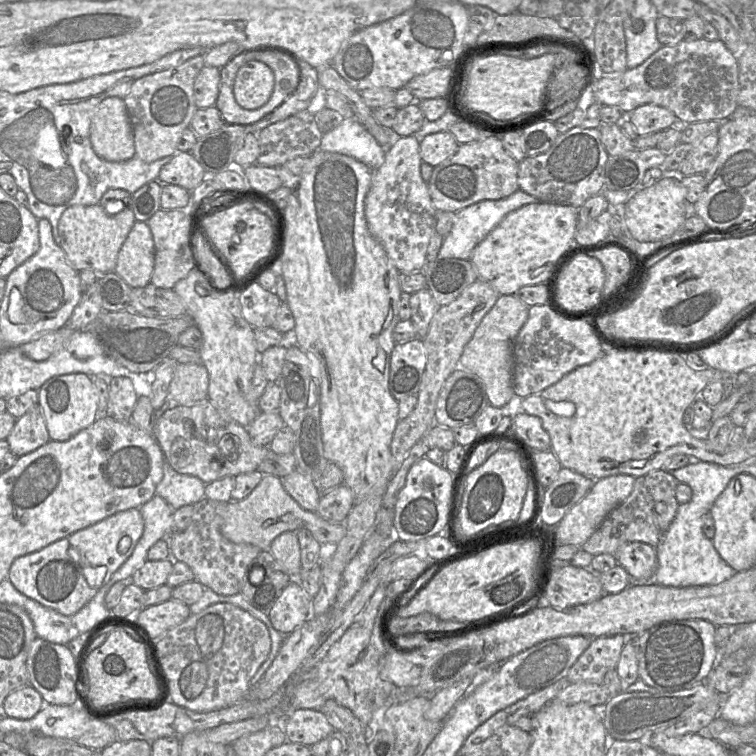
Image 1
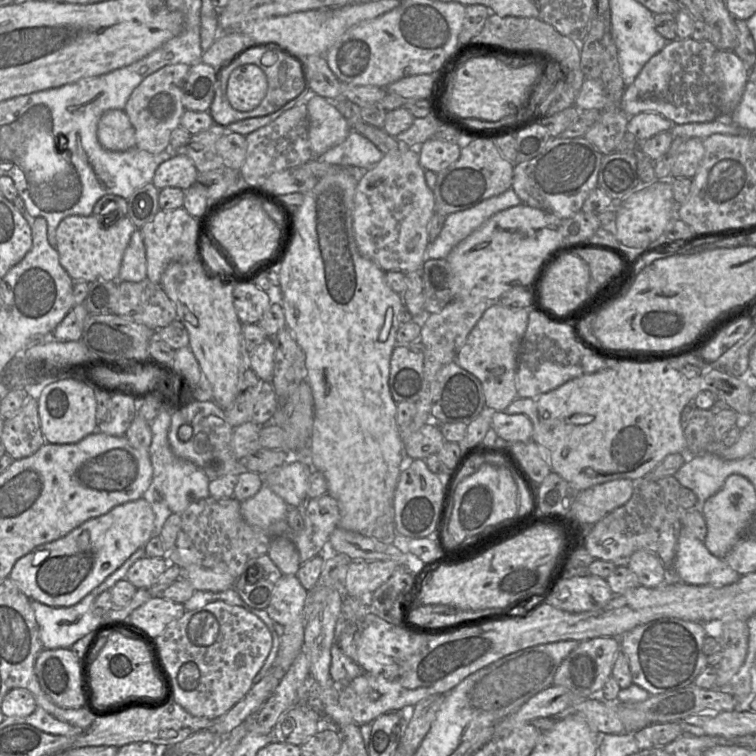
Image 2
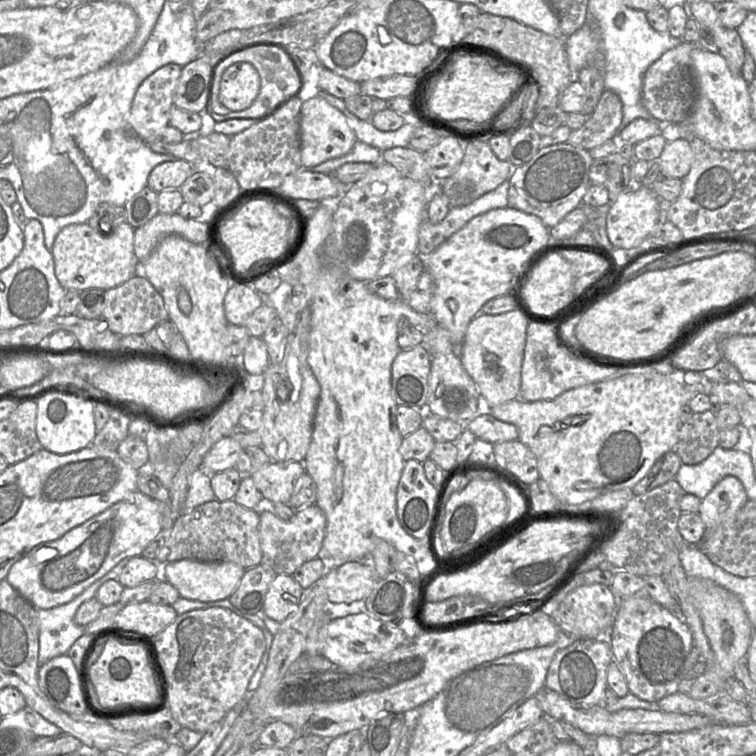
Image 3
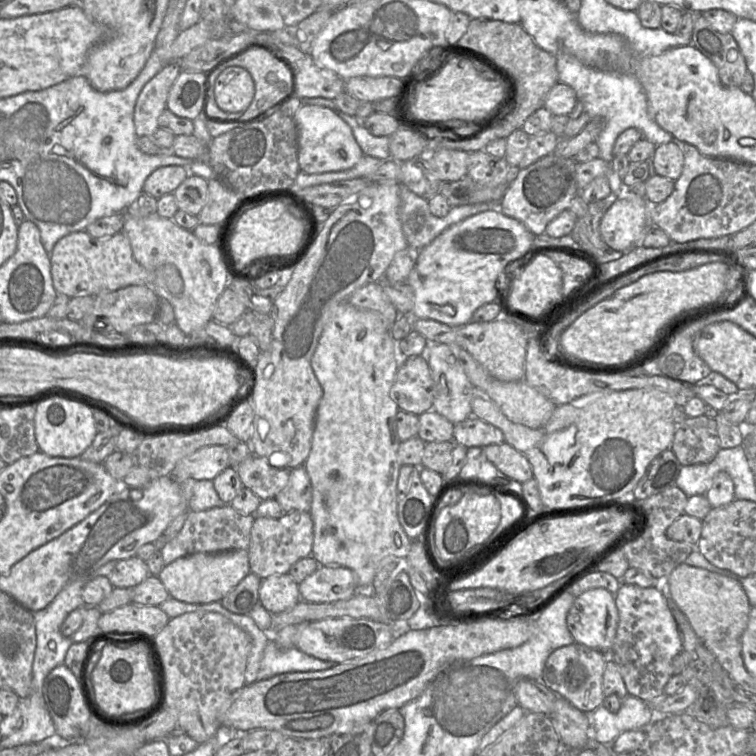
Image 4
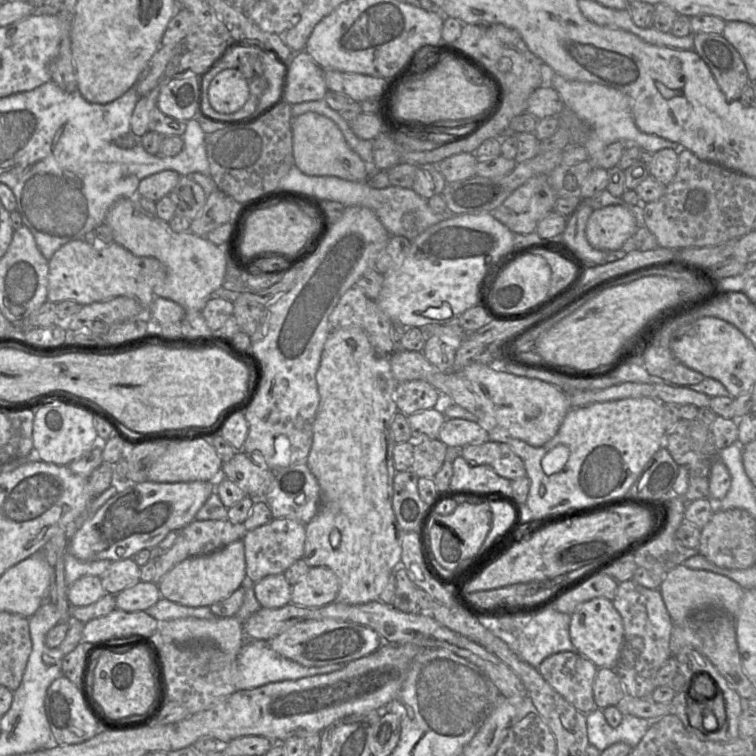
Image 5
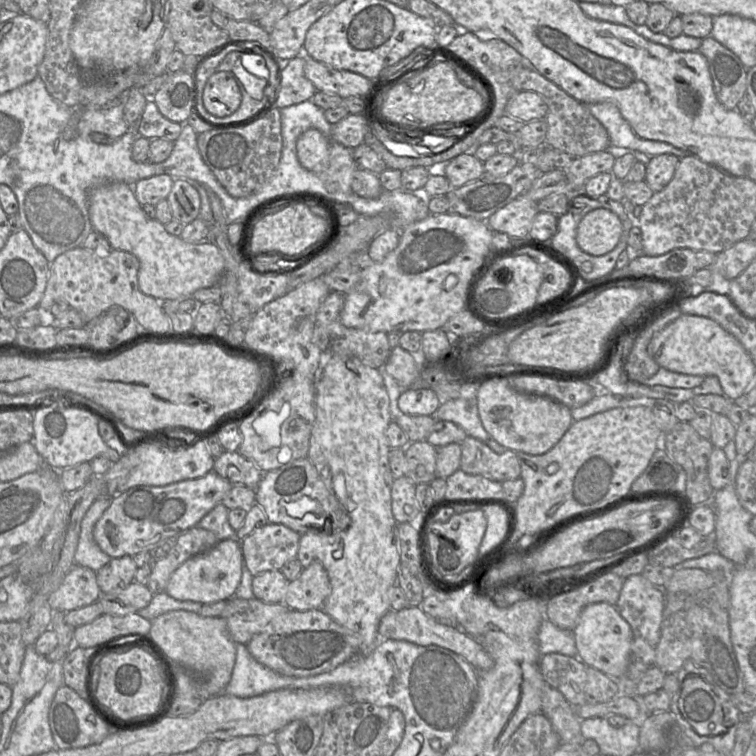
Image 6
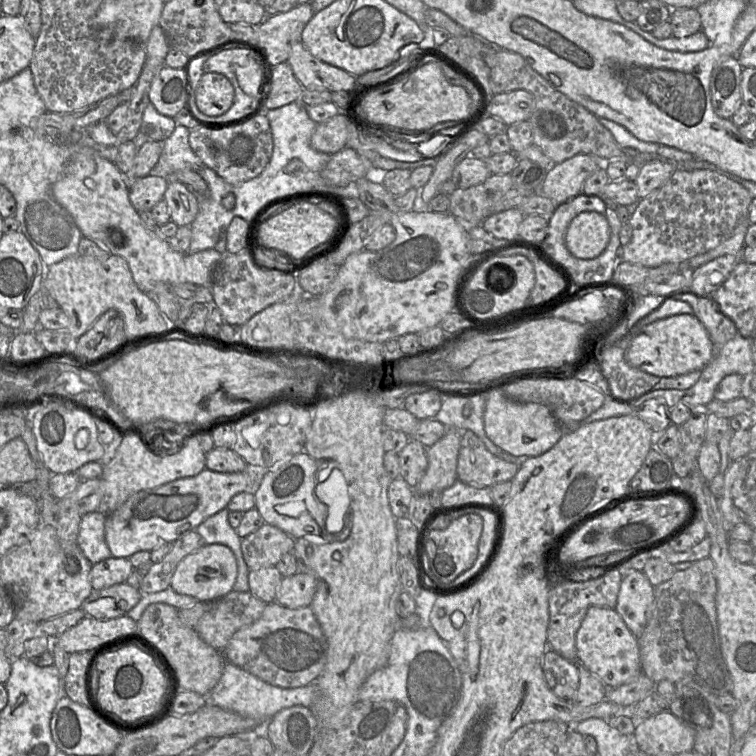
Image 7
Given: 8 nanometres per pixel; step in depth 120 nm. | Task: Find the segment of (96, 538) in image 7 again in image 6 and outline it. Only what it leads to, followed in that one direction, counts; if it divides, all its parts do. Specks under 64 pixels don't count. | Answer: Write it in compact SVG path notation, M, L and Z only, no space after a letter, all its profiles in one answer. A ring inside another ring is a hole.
M99 497L81 523L77 549L74 554L75 565L87 567L94 572L111 561L111 557L101 550L93 537L94 526L111 505L113 497Z

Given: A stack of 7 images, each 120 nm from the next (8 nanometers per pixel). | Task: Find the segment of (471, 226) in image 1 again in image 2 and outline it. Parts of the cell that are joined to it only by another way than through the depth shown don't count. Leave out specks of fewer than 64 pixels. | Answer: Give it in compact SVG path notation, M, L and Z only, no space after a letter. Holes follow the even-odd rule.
M510 187L475 206L446 216L438 237L429 243L426 259L446 259L452 249L499 211L521 204Z

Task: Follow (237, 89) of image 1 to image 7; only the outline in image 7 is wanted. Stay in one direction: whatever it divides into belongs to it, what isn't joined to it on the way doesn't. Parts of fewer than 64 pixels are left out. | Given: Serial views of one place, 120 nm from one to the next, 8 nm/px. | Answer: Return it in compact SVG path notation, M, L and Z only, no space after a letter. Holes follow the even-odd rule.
M204 73L196 88L196 105L205 115L220 117L233 105L234 87L220 73Z

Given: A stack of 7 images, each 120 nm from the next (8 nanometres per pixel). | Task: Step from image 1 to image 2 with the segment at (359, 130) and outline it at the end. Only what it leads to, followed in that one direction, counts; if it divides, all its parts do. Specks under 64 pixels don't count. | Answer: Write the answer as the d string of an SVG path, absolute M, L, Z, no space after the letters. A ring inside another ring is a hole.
M351 130L341 144L315 159L332 165L355 167L366 171L375 167L383 156L384 154L370 140Z

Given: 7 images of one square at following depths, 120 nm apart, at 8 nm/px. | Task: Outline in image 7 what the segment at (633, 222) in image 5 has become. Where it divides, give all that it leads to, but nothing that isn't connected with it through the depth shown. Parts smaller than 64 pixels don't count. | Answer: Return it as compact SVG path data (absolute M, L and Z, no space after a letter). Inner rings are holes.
M584 211L569 224L565 244L579 259L593 259L606 249L610 240L610 226L605 214Z

